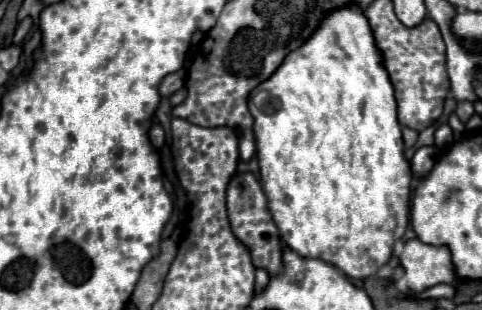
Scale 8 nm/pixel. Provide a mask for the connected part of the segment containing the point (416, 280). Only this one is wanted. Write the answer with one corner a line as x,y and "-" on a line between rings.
413,238
405,242
399,258
405,268
407,288
417,294
435,284
459,284
449,246
431,246

